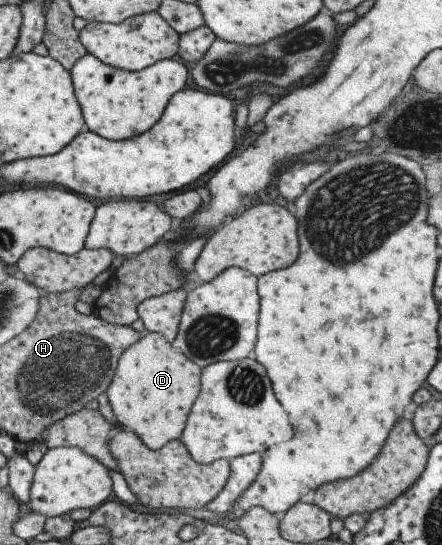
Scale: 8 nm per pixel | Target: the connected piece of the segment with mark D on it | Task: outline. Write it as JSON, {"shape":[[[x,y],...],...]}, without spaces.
{"shape":[[[144,332],[120,357],[104,394],[115,418],[115,426],[130,428],[151,450],[178,439],[199,391],[201,367],[190,362],[158,333]]]}

